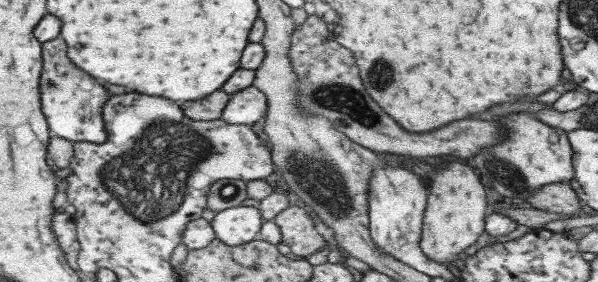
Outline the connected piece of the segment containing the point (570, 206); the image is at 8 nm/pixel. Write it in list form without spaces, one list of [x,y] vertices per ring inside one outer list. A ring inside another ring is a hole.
[[[551,183],[534,190],[526,199],[525,205],[537,210],[559,213],[568,217],[582,214],[580,201],[570,183]]]

